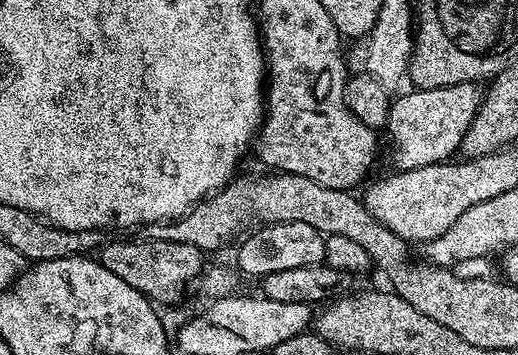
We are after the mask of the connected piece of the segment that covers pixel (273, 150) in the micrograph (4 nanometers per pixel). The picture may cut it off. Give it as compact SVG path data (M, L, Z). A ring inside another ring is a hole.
M334 75L334 83L322 78L326 80L322 82L322 94L310 95L310 91L302 91L302 95L294 95L294 91L290 91L290 99L286 99L286 91L282 91L286 79L274 83L269 126L261 140L262 157L267 163L277 164L278 172L299 174L321 186L350 189L354 187L354 179L364 174L366 166L374 159L375 132L347 107L347 76L337 79Z

